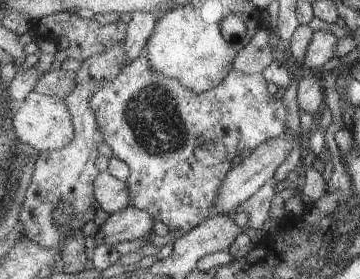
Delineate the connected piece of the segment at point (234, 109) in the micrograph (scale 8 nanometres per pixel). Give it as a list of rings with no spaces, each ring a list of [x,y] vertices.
[[[145,53],[137,57],[132,63],[124,65],[121,73],[114,78],[110,87],[104,87],[104,89],[100,89],[93,95],[92,108],[96,112],[97,122],[100,124],[101,131],[105,134],[106,143],[112,149],[112,157],[127,163],[131,171],[126,180],[129,194],[131,195],[131,205],[136,209],[146,210],[154,220],[162,221],[169,231],[174,231],[180,236],[188,234],[194,227],[200,226],[202,222],[212,218],[214,214],[218,214],[219,211],[215,209],[217,195],[220,194],[226,173],[231,170],[232,159],[236,155],[243,157],[256,146],[260,146],[262,142],[284,134],[286,127],[288,127],[288,108],[283,103],[283,99],[279,100],[276,97],[272,97],[266,87],[268,87],[268,83],[264,81],[262,74],[245,74],[233,69],[220,86],[213,87],[202,93],[194,93],[192,90],[185,88],[176,78],[171,78],[154,69]]]

